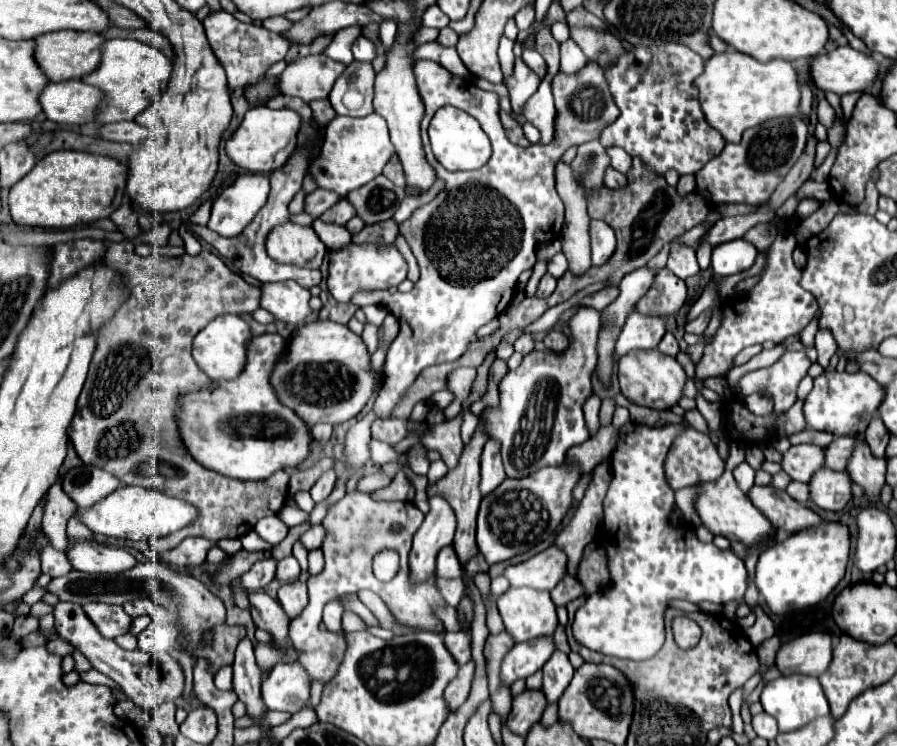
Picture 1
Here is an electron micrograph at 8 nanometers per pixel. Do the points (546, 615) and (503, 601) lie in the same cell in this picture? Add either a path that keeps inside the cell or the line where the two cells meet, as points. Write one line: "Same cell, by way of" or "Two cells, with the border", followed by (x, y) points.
Same cell, by way of (524, 606)

